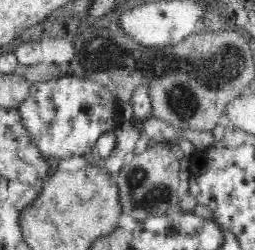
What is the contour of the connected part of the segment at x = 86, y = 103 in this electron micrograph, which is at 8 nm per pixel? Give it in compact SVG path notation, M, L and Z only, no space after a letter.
M69 73L58 79L30 83L28 97L19 109L22 122L32 132L37 147L47 157L58 160L93 155L98 137L118 125L112 116L116 106L114 94L106 85Z

